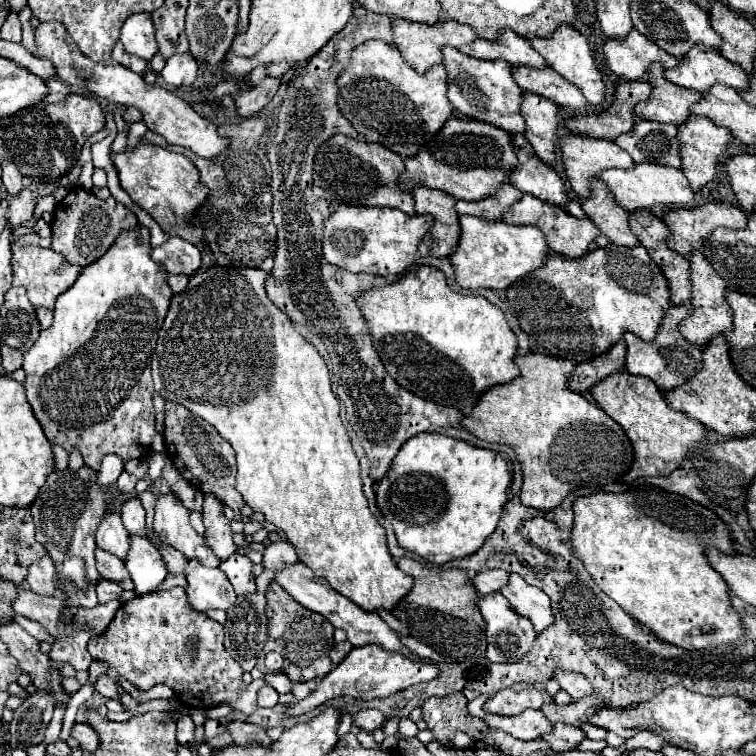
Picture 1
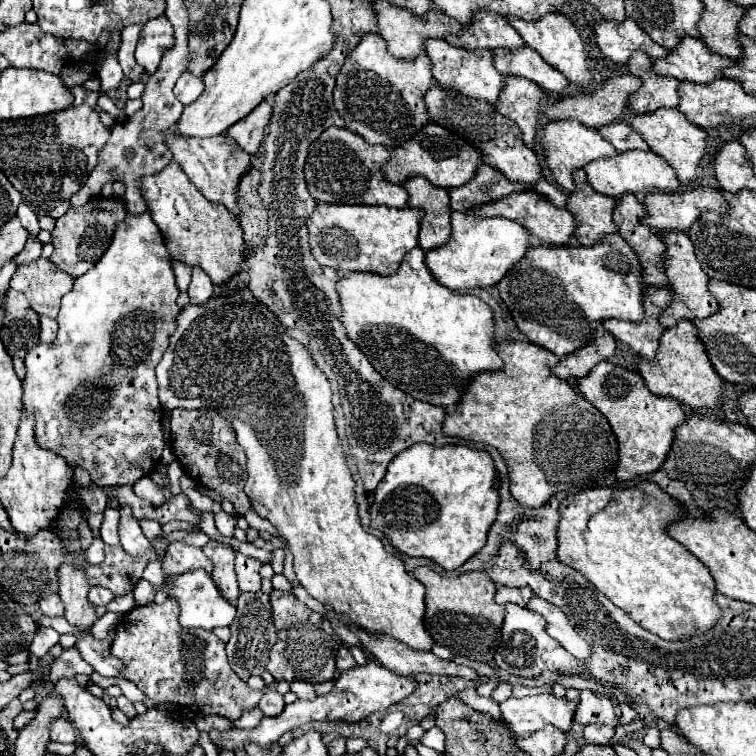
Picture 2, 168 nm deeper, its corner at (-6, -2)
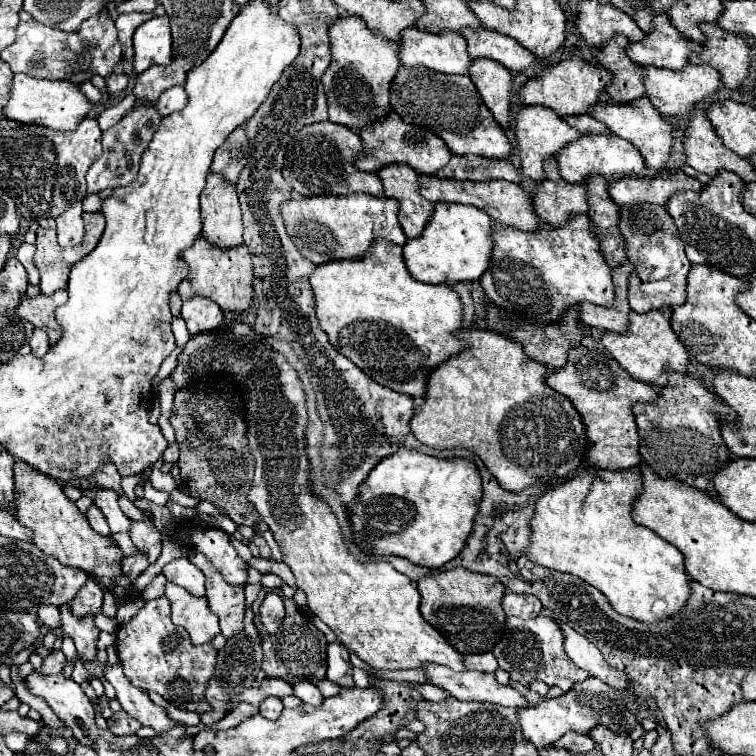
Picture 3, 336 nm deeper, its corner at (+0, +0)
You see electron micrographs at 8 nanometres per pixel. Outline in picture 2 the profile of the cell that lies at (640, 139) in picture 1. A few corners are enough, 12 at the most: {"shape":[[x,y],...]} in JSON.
{"shape":[[624,121],[596,129],[618,151],[648,149]]}

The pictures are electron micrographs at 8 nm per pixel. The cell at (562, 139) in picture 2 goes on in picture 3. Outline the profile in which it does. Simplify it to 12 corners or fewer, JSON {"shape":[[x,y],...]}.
{"shape":[[524,107],[516,117],[522,173],[546,179],[580,131],[552,109]]}

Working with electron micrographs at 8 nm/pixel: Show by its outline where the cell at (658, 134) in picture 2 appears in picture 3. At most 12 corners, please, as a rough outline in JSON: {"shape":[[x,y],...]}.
{"shape":[[648,97],[590,113],[654,171],[672,155],[672,125]]}

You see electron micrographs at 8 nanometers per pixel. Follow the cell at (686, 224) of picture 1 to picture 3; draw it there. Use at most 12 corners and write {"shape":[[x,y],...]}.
{"shape":[[682,171],[626,177],[610,185],[616,205],[668,205],[678,191],[702,191]]}

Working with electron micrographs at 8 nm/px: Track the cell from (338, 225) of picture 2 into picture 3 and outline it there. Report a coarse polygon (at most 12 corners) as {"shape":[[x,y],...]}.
{"shape":[[366,193],[282,203],[314,265],[406,243],[396,199]]}

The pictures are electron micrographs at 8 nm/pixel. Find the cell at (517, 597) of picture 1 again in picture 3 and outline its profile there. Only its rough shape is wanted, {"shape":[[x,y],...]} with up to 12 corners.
{"shape":[[552,619],[564,631],[564,651],[582,669],[610,687],[624,689],[628,679],[612,669],[596,645]]}

